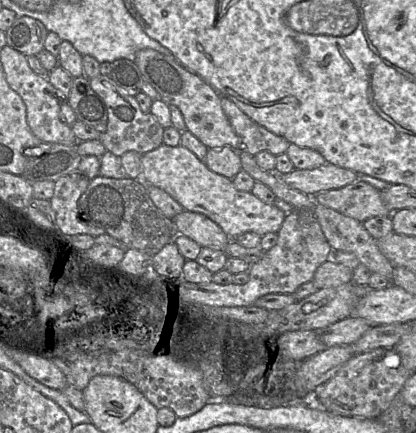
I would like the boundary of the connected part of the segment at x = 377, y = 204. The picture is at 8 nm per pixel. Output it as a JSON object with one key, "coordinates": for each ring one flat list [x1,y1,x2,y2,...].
{"coordinates":[[357,180,340,189,328,190,314,196,315,202,331,208,361,223,375,216,391,216,381,191]]}

